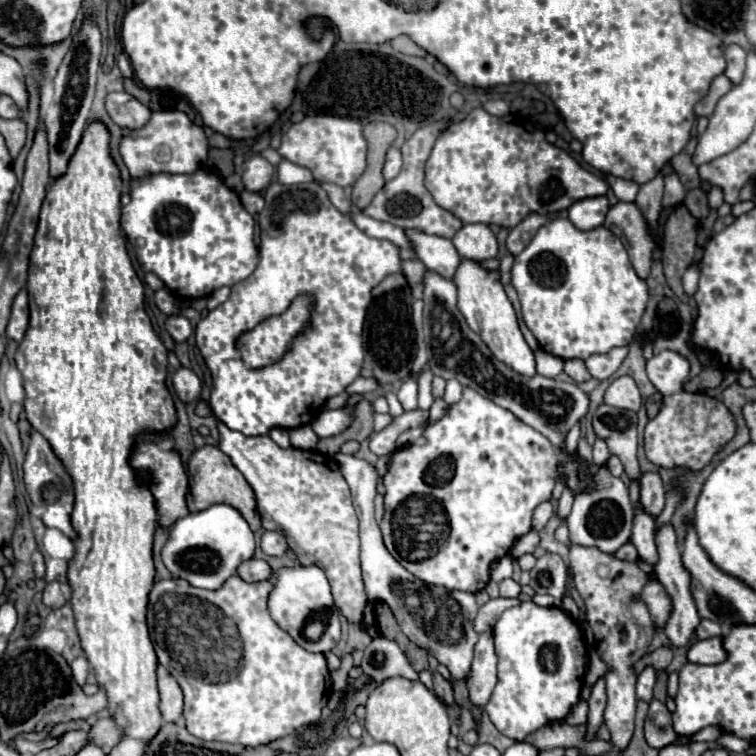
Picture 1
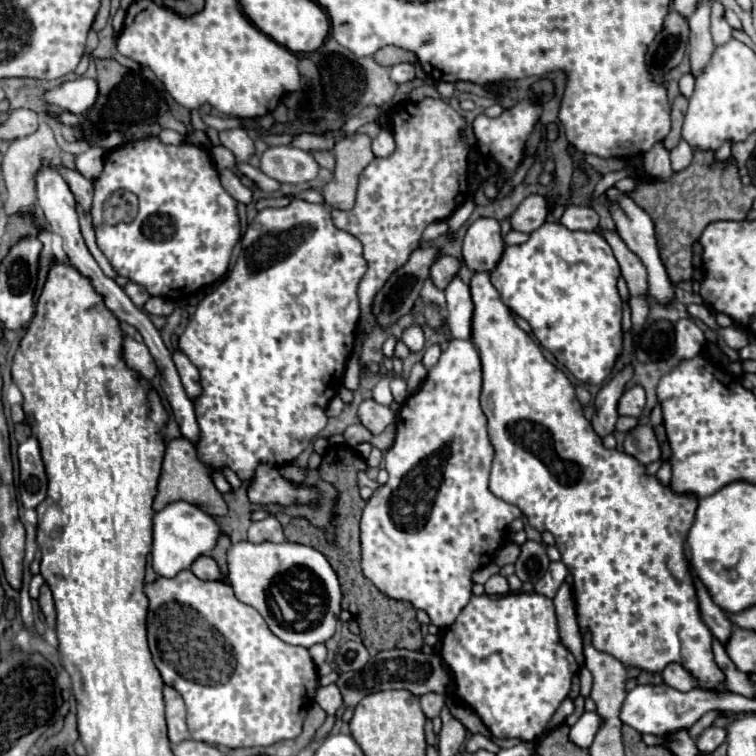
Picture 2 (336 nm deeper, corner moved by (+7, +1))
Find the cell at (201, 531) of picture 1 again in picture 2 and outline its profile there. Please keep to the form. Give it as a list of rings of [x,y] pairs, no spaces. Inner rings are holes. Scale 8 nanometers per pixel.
[[[187,501],[169,503],[153,517],[151,561],[155,573],[161,577],[175,577],[179,571],[189,569],[197,557],[209,555],[215,549],[221,535],[223,535],[221,525],[209,513],[203,513],[197,505],[191,505]]]

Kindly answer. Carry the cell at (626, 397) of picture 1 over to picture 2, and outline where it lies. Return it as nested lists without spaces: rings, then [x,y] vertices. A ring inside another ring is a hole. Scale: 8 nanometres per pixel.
[[[635,385],[631,389],[627,389],[621,399],[619,399],[619,405],[617,405],[617,411],[619,415],[631,415],[631,417],[639,417],[641,411],[645,407],[645,391],[643,387]]]

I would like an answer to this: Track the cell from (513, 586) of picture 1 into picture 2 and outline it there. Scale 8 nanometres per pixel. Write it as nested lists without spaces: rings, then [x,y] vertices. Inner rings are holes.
[[[493,575],[487,583],[485,583],[485,593],[487,595],[507,595],[509,593],[509,583],[505,577],[501,575]]]

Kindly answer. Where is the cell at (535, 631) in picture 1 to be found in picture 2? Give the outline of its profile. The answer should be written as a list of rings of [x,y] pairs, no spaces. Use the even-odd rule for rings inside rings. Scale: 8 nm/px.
[[[507,593],[499,599],[471,597],[455,625],[445,631],[441,657],[453,675],[459,699],[477,711],[497,739],[531,741],[543,733],[561,701],[569,695],[571,679],[579,669],[573,653],[559,641],[553,601],[537,593]]]

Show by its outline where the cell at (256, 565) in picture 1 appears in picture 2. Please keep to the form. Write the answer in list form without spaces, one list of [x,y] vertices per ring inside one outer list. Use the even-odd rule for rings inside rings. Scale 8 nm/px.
[[[211,555],[199,557],[199,559],[191,565],[191,571],[193,571],[199,579],[203,579],[203,581],[217,581],[217,579],[221,579],[219,565],[217,565],[217,561],[215,561]]]

